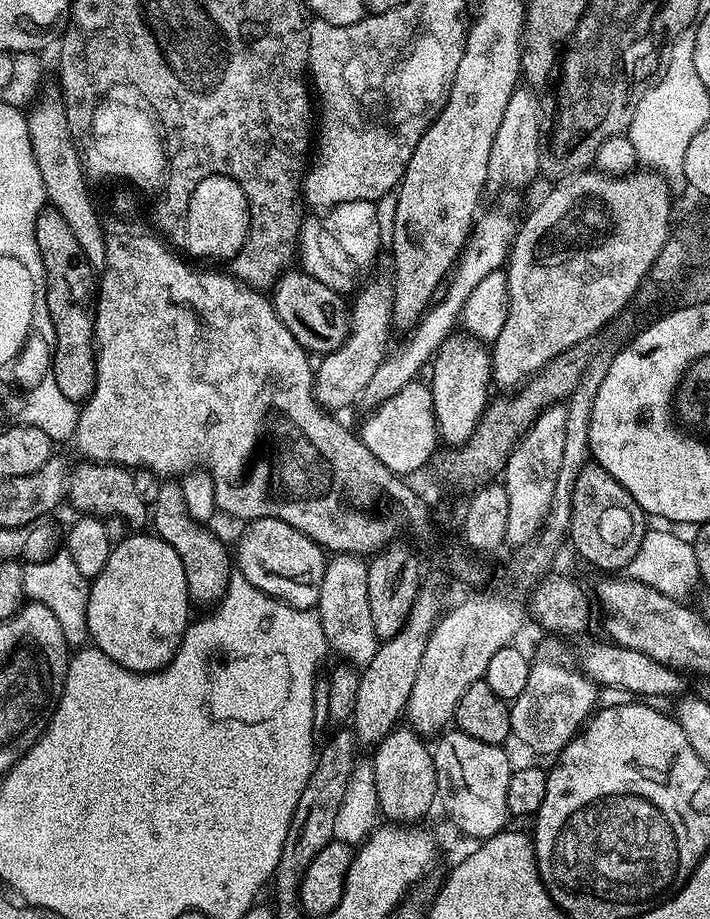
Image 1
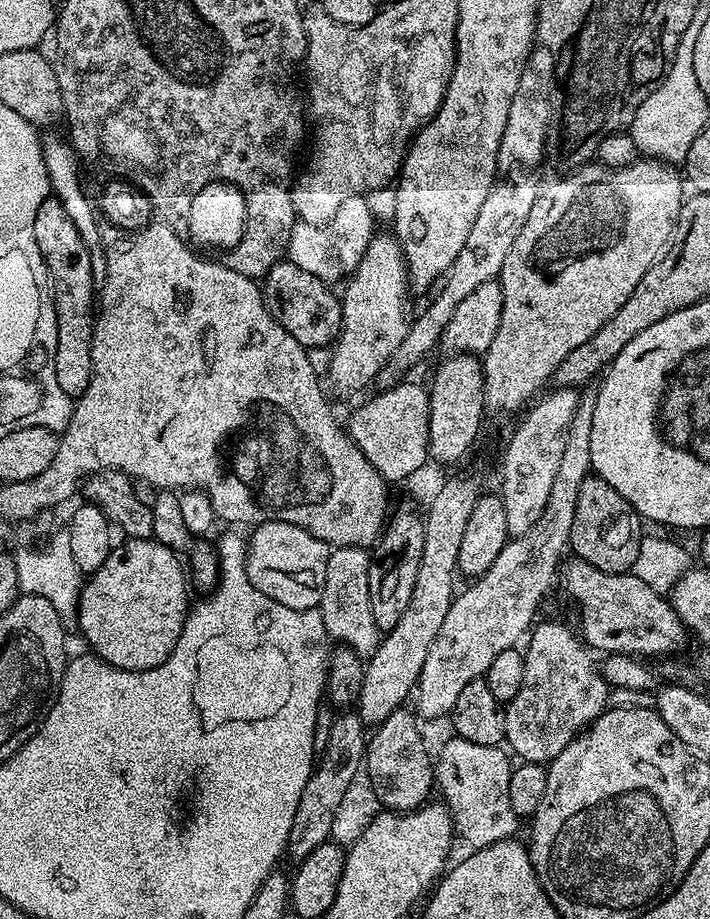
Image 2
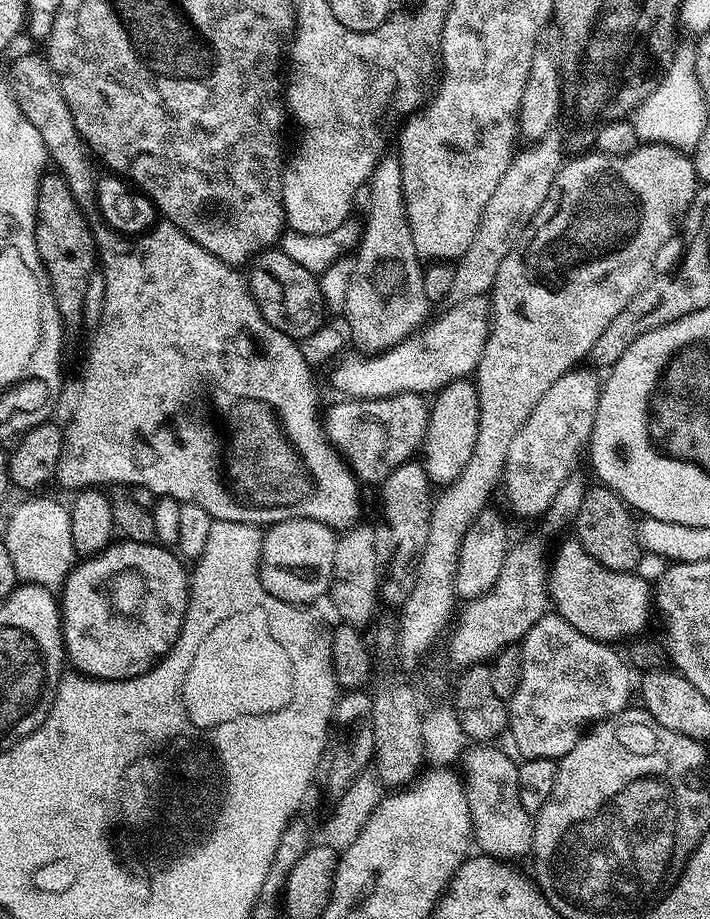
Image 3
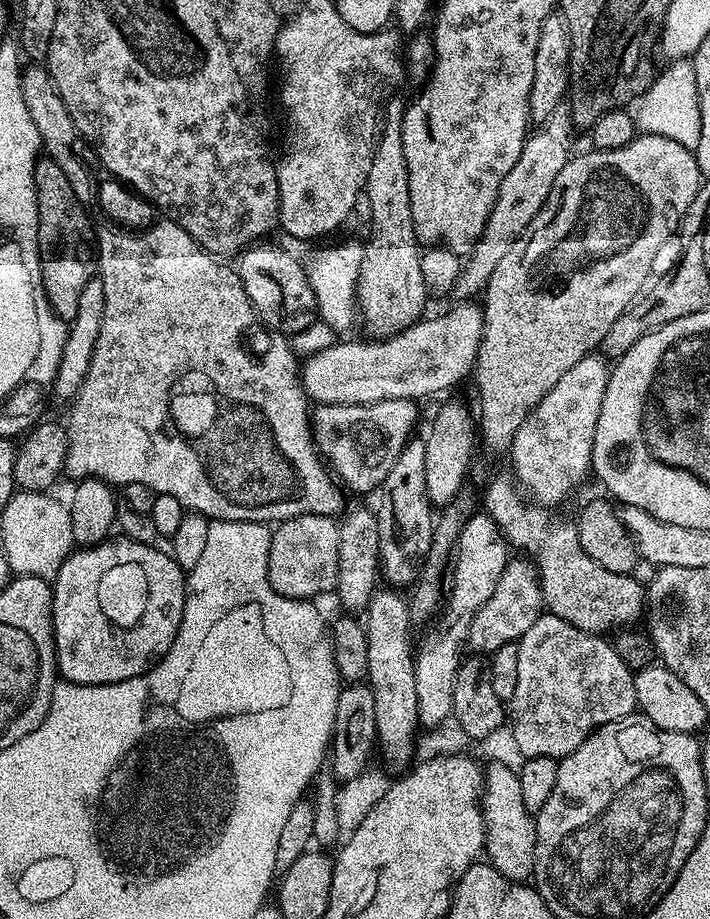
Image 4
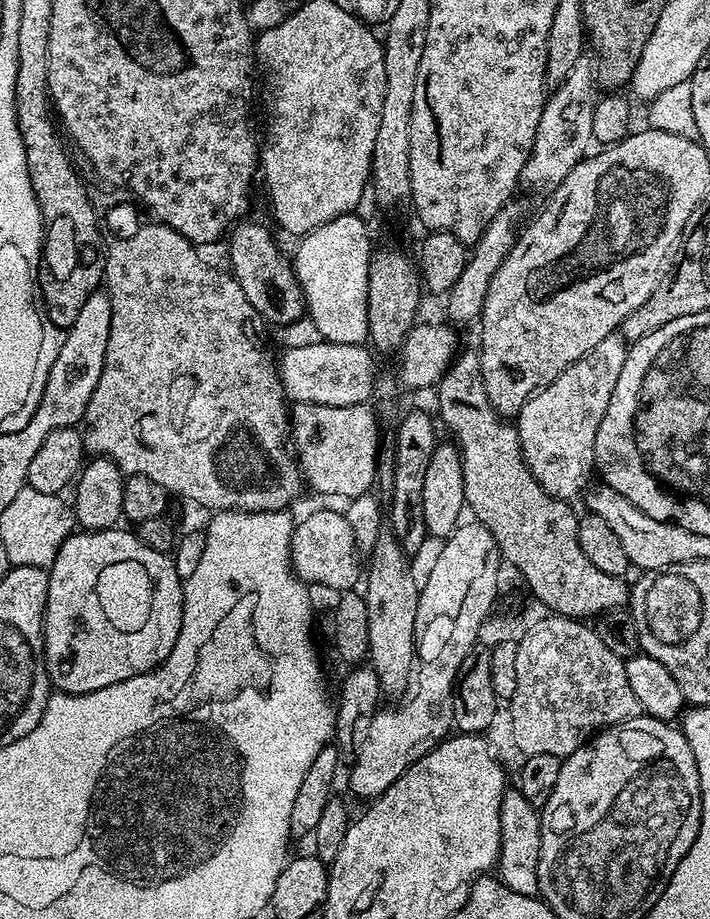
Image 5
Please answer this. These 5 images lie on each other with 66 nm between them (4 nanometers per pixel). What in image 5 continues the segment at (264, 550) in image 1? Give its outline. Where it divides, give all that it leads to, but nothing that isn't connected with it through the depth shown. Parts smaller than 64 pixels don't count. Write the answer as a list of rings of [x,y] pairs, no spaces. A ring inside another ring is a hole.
[[[320,508],[312,512],[304,521],[297,523],[292,530],[292,571],[299,580],[309,586],[321,584],[324,588],[333,588],[336,594],[347,592],[353,587],[356,579],[361,579],[362,568],[356,565],[358,549],[354,542],[354,532],[350,530],[350,522],[346,522],[343,511],[335,512],[332,508]]]

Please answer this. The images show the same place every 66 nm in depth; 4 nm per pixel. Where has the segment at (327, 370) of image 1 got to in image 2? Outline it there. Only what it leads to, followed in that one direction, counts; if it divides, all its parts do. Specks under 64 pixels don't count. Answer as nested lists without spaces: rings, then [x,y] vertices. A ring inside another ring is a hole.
[[[374,235],[361,264],[358,265],[346,285],[348,285],[348,289],[342,292],[340,306],[342,331],[331,349],[333,352],[332,361],[328,364],[328,380],[340,392],[356,392],[359,388],[366,387],[371,380],[375,381],[379,377],[380,371],[387,366],[394,350],[398,350],[398,346],[402,346],[402,338],[406,338],[410,325],[408,267],[404,264],[404,255],[395,235]]]

